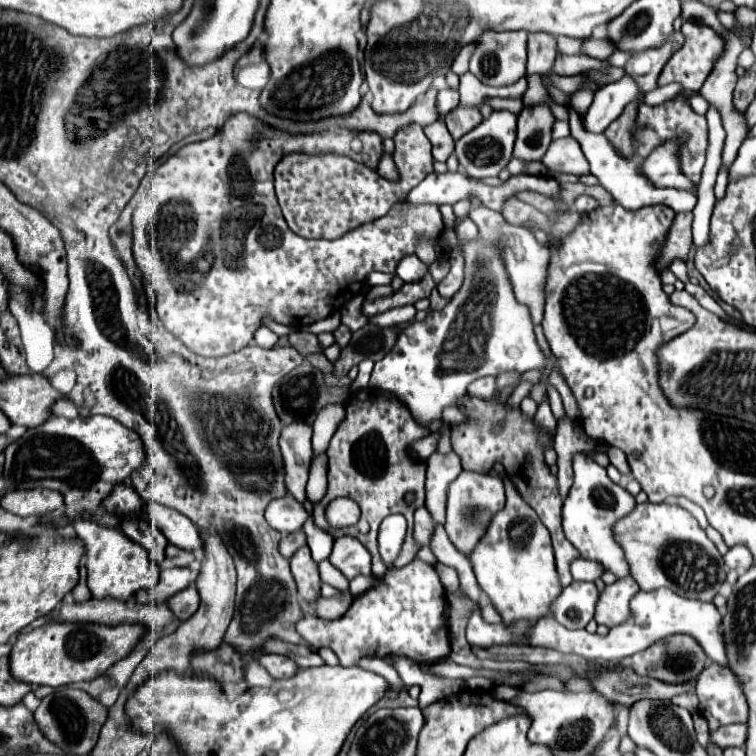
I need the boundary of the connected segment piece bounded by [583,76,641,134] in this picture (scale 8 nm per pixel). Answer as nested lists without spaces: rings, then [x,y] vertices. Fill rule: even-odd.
[[[623,76],[621,80],[599,88],[595,92],[595,100],[593,100],[591,108],[587,110],[587,114],[583,118],[583,128],[587,132],[595,132],[595,134],[605,132],[605,128],[613,120],[619,118],[623,108],[631,100],[637,100],[637,98],[641,98],[639,88],[635,86],[635,82],[629,76]]]

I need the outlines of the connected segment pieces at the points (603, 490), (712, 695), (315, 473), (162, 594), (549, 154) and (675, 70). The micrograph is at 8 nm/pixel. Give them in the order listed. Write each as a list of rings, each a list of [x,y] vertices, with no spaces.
[[[581,452],[573,456],[573,474],[575,482],[563,504],[565,538],[577,548],[581,558],[599,562],[607,572],[613,572],[617,578],[629,576],[629,566],[625,566],[625,556],[621,554],[621,548],[617,548],[611,528],[619,518],[635,508],[635,498],[619,484],[611,482],[603,466],[595,464],[589,456]]]
[[[707,666],[697,678],[697,696],[699,712],[709,720],[711,730],[723,724],[745,722],[747,718],[745,694],[727,666]]]
[[[325,454],[317,456],[309,470],[307,482],[307,498],[311,504],[317,504],[327,492],[327,474],[325,474]]]
[[[169,568],[165,572],[161,572],[161,578],[157,582],[155,588],[151,590],[141,590],[137,592],[137,600],[139,602],[155,602],[155,600],[167,600],[171,594],[177,594],[179,590],[183,590],[185,586],[193,584],[197,578],[197,570],[191,568]]]
[[[571,136],[553,140],[549,150],[541,158],[541,162],[549,170],[557,170],[557,172],[569,172],[577,176],[589,172],[589,164],[585,162],[585,156],[581,154],[581,146],[577,146],[577,140]]]
[[[685,22],[681,32],[685,34],[685,44],[665,64],[665,68],[657,80],[657,86],[679,84],[683,88],[683,92],[699,92],[705,78],[713,70],[713,64],[721,56],[721,40],[717,38],[717,34],[713,34],[713,30],[709,30],[707,26],[701,26],[701,22]]]

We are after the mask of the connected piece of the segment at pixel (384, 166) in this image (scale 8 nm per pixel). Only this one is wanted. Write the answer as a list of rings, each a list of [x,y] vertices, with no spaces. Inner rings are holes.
[[[385,152],[385,154],[381,156],[381,160],[379,160],[379,164],[377,164],[377,172],[379,172],[383,178],[387,178],[387,180],[397,178],[397,170],[395,170],[395,162],[393,162],[391,154]]]

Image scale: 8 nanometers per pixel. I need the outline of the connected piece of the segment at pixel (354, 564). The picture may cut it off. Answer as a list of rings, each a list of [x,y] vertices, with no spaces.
[[[341,536],[341,538],[337,538],[329,560],[349,580],[355,578],[355,576],[359,576],[359,574],[365,574],[365,576],[371,574],[371,554],[353,536]]]

